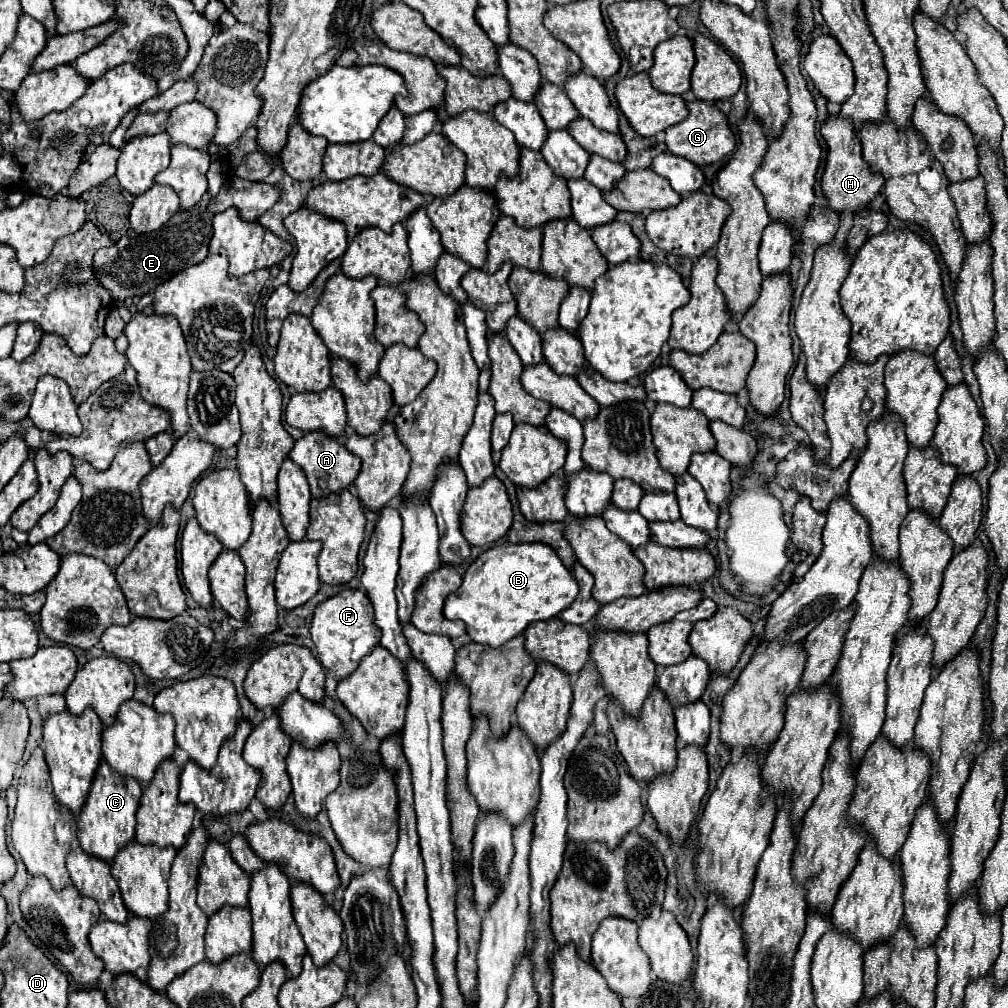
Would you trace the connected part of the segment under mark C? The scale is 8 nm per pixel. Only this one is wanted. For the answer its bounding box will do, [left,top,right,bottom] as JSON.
[78,759,142,861]

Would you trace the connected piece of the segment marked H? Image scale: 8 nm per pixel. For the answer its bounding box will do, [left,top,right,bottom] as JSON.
[820,113,884,213]

